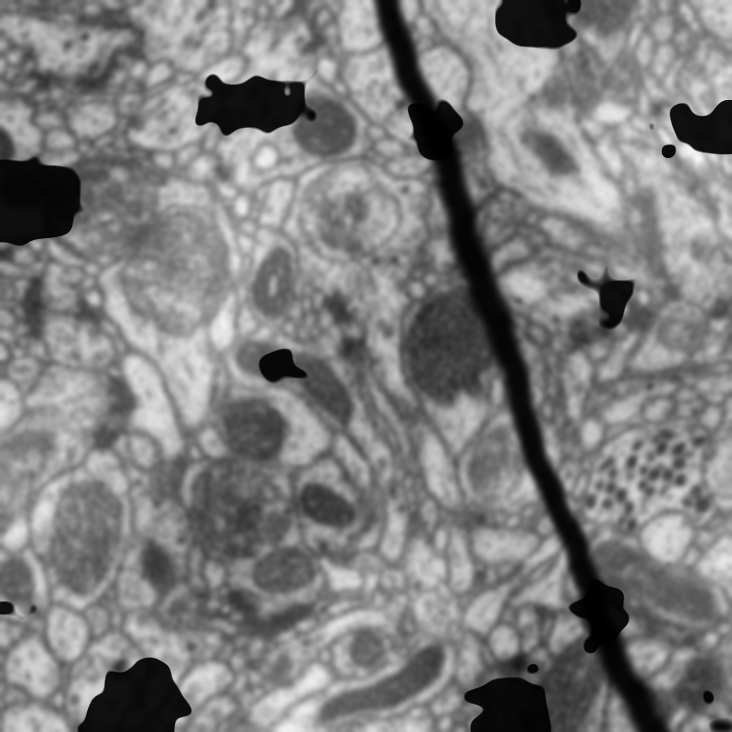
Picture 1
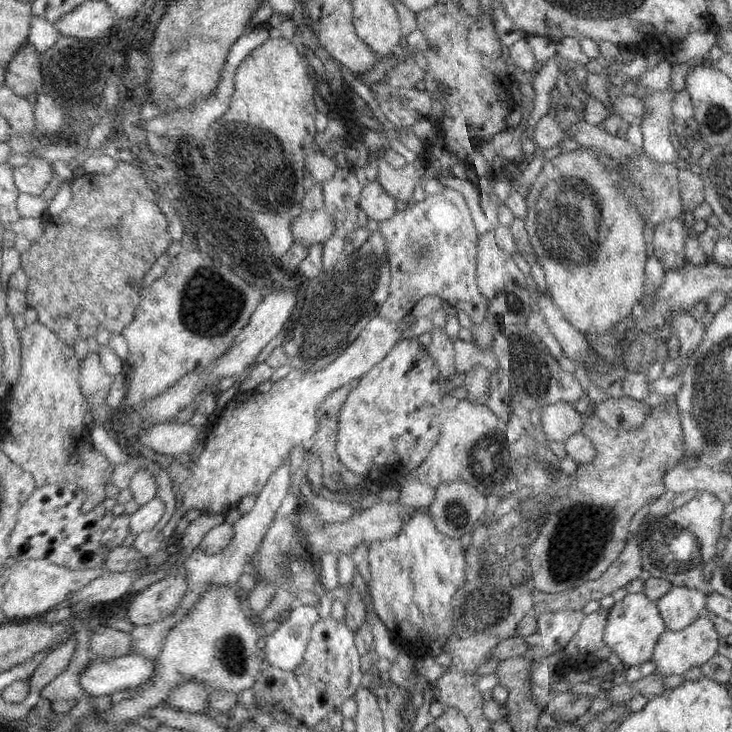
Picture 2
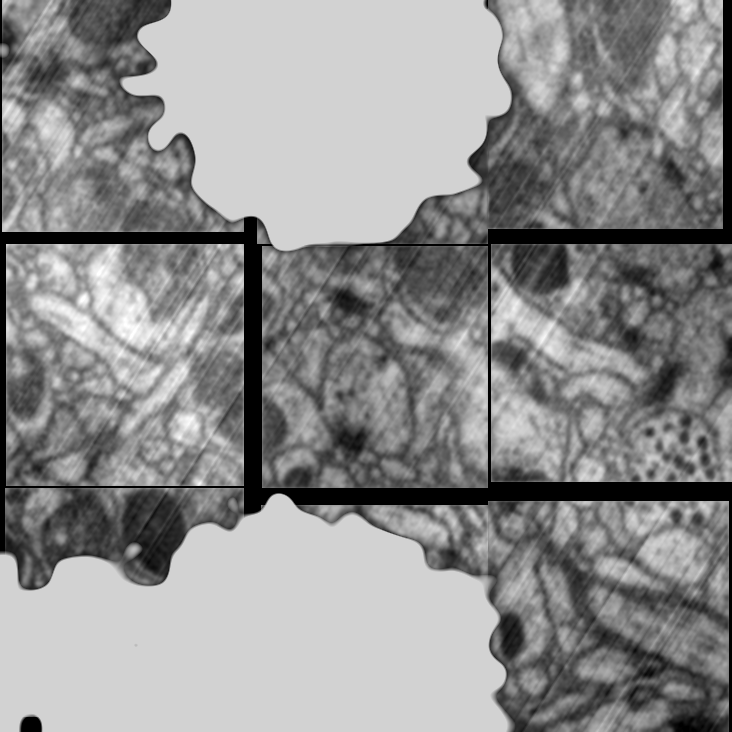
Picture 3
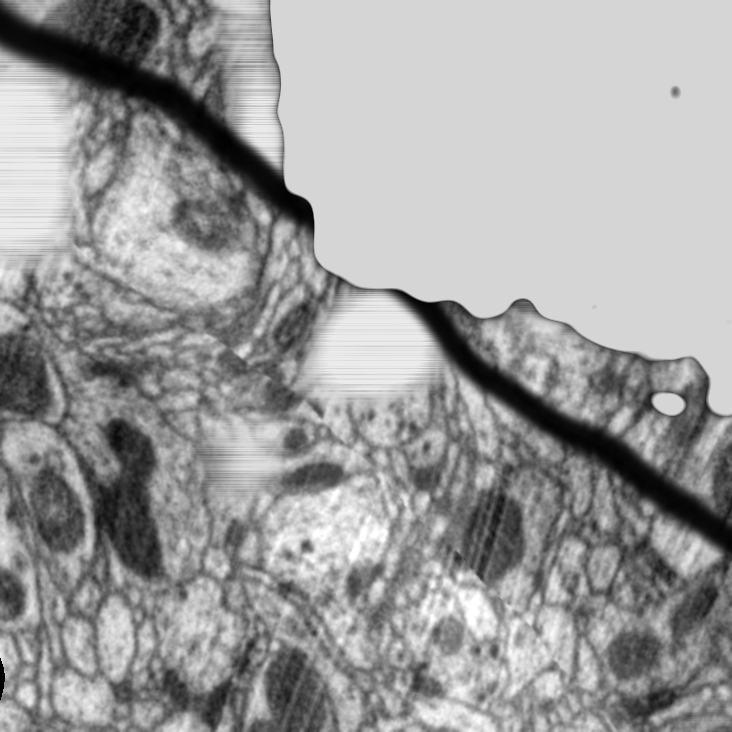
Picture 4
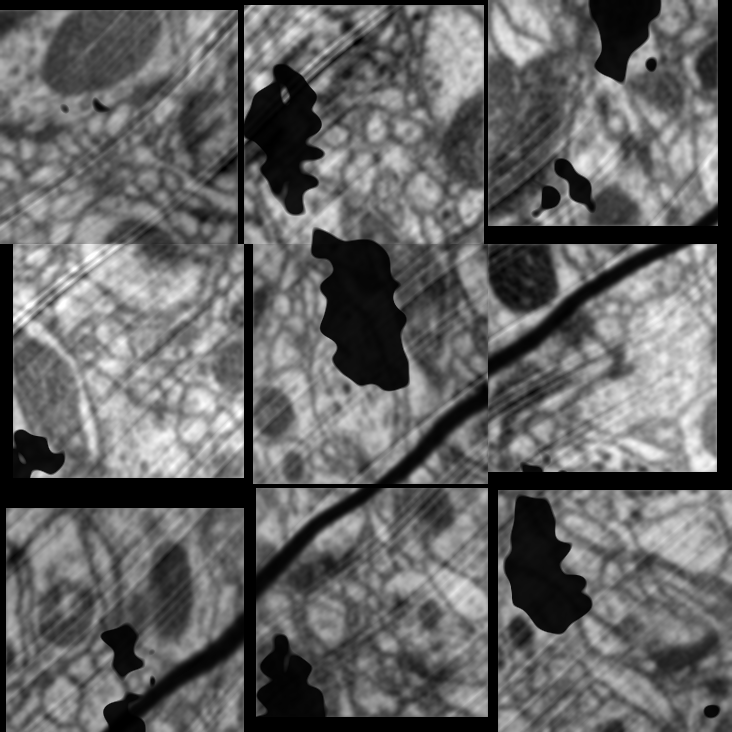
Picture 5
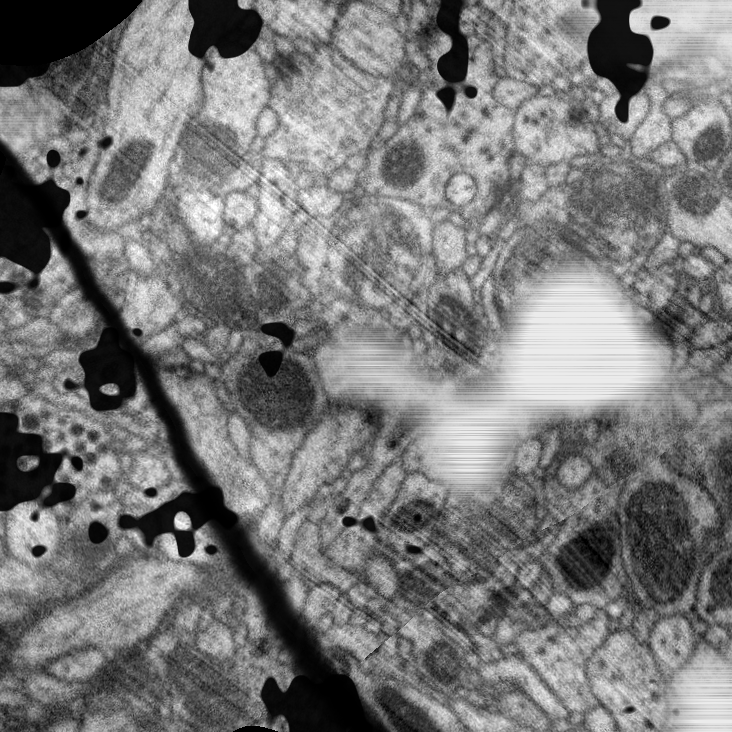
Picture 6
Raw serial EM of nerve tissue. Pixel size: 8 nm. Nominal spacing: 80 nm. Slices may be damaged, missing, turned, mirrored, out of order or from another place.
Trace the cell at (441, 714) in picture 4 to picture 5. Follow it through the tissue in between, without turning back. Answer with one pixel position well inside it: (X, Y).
(506, 726)

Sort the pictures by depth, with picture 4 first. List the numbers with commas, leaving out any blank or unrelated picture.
4, 5, 2, 3, 6, 1

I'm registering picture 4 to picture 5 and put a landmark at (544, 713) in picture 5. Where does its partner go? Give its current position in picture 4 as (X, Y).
(530, 723)

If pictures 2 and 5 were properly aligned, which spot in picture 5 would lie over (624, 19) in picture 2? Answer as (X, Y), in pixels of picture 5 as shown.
(67, 95)

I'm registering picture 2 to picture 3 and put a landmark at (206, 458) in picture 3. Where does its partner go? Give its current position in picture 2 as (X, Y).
(532, 453)

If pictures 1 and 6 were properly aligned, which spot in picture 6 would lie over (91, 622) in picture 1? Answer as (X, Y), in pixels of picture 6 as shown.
(648, 627)

